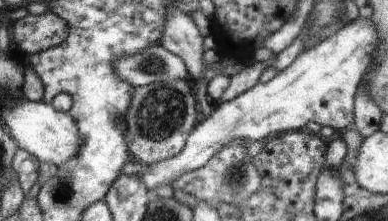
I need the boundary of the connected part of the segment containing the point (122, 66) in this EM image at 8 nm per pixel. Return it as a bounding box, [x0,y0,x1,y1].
[115,45,189,88]

